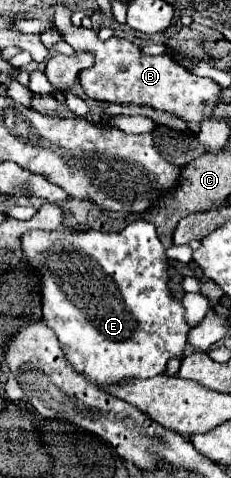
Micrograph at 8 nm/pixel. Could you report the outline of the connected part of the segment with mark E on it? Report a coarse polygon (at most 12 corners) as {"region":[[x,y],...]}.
{"region":[[155,225],[33,229],[43,321],[97,385],[161,375],[189,325]]}

